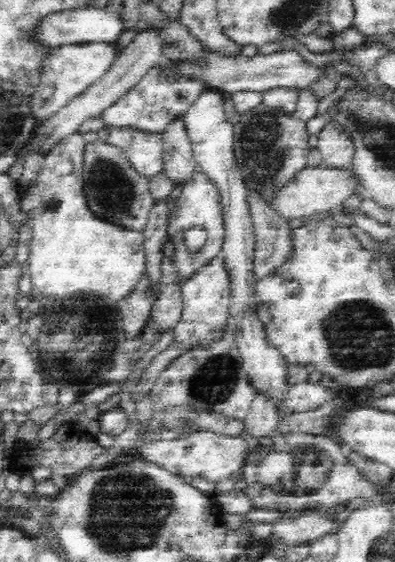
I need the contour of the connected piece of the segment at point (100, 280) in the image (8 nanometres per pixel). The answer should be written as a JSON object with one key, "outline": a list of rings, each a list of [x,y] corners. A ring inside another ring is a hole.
{"outline":[[[77,132],[71,134],[69,138],[65,138],[47,157],[45,157],[45,164],[41,170],[40,180],[38,185],[34,189],[25,194],[26,199],[22,201],[22,209],[27,212],[34,212],[32,219],[27,222],[28,226],[31,226],[33,229],[33,239],[31,240],[31,250],[30,256],[28,258],[29,262],[29,273],[32,276],[32,284],[37,292],[43,296],[43,299],[47,299],[49,302],[56,300],[71,300],[83,298],[84,296],[94,296],[95,298],[100,298],[108,300],[108,304],[114,304],[115,306],[118,303],[122,303],[123,300],[126,300],[134,292],[135,288],[138,287],[139,280],[143,280],[143,276],[146,276],[147,268],[147,259],[145,252],[145,237],[141,231],[127,230],[126,228],[116,227],[112,224],[105,224],[93,216],[85,206],[85,199],[83,196],[83,166],[84,166],[84,157],[86,156],[86,142],[83,139],[83,134]]]}

